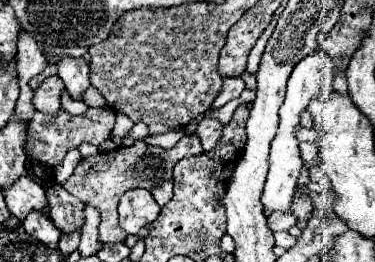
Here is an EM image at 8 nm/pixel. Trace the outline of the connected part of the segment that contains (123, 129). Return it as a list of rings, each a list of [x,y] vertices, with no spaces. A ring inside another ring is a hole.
[[[118,112],[116,115],[116,122],[111,133],[111,139],[115,136],[123,137],[124,135],[127,135],[132,129],[132,125],[134,125],[134,123],[132,123],[132,119],[130,119],[128,115]]]

